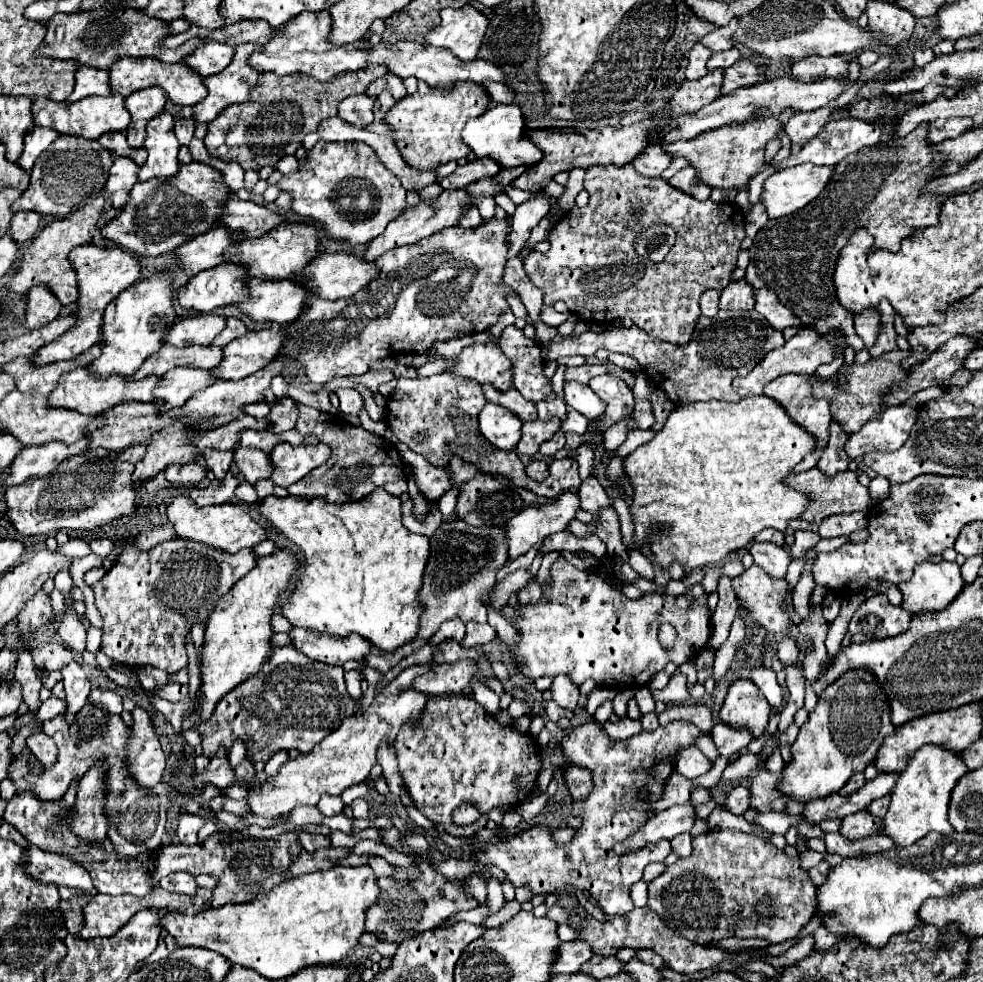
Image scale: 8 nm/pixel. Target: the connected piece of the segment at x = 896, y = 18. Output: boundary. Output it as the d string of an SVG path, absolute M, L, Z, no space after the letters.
M867 3L865 9L869 17L869 31L879 33L879 43L887 47L897 47L901 41L909 39L915 29L915 17L907 15L907 11L899 11L893 3Z

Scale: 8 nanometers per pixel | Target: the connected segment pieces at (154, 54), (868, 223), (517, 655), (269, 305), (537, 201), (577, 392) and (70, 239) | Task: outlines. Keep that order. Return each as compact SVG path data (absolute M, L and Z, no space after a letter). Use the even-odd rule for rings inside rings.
M95 9L81 11L73 15L57 13L47 21L47 35L35 55L43 55L49 59L75 61L77 65L89 65L97 69L107 69L115 59L121 57L151 57L163 63L179 63L185 55L193 51L193 47L203 45L201 39L191 39L177 49L163 49L159 41L169 35L167 23L159 23L159 19L147 19L147 15L139 15L139 11L113 11L113 9Z
M925 123L919 125L907 137L897 137L891 143L877 143L871 147L863 147L847 155L843 161L835 165L827 187L813 203L809 203L807 207L799 209L793 215L769 219L765 227L759 229L749 249L749 265L745 269L745 281L753 289L759 289L759 287L771 289L777 295L777 299L795 313L801 325L811 327L817 333L839 329L839 331L845 331L847 337L851 333L855 335L853 313L847 311L837 301L837 291L833 285L833 271L835 271L837 257L841 249L847 245L849 237L861 227L867 229L869 235L873 235L875 239L873 249L887 249L893 253L899 251L901 239L911 235L915 229L929 227L931 217L937 217L939 213L941 201L937 195L923 195L921 189L931 181L931 173L935 173L935 167L939 167L939 155L931 153L931 145L927 143Z
M557 559L549 569L549 595L543 593L537 603L519 603L517 609L511 605L503 607L501 613L521 637L517 645L509 645L507 649L525 677L567 675L577 685L585 679L593 679L597 685L623 689L629 685L645 685L665 663L673 661L681 665L705 649L711 637L711 623L707 595L701 585L693 589L699 595L699 603L703 603L703 615L683 615L683 597L675 599L671 595L649 593L631 601L605 579L605 569L605 565L599 565L593 571L579 571L569 561ZM661 623L669 623L677 631L671 649L659 643L657 631Z
M249 279L247 289L249 299L237 303L237 307L255 323L287 325L299 317L303 303L309 299L307 291L303 291L303 287L295 287L291 279Z
M545 191L535 193L533 199L521 203L517 211L509 217L509 235L507 235L507 259L513 259L525 247L531 229L549 213L549 195Z
M563 385L565 403L573 407L577 413L585 415L587 419L595 419L603 415L603 403L599 403L599 397L587 387L587 385Z
M97 197L93 203L77 209L75 213L71 213L65 219L57 219L49 225L45 225L45 229L35 237L35 241L25 249L19 269L13 275L13 279L5 285L5 289L9 293L17 293L17 295L25 295L31 287L35 285L45 285L57 299L61 305L69 305L77 301L77 279L75 279L75 271L71 271L71 263L69 263L69 251L77 245L87 245L93 237L95 231L95 223L103 211L103 197Z

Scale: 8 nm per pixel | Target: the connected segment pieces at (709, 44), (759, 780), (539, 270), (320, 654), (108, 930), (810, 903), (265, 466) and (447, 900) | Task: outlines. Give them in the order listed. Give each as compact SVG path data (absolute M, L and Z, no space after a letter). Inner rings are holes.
M733 19L727 27L721 27L721 29L715 29L715 31L711 31L711 33L707 33L699 43L701 43L703 47L711 49L713 53L731 49L731 35L735 33L737 21L739 21L739 19Z
M761 769L749 785L751 793L751 809L765 813L765 811L785 811L785 803L789 801L785 795L777 791L777 783L781 779L781 773L769 773Z
M623 165L623 167L589 167L587 173L585 173L585 191L589 193L589 205L583 207L583 209L571 209L569 213L565 213L553 227L551 227L551 233L549 233L549 243L551 243L551 249L545 253L545 255L537 255L537 253L531 253L525 261L525 271L527 271L527 277L531 277L531 283L535 287L539 287L543 291L543 305L553 305L557 301L563 301L571 313L575 313L579 319L587 321L587 323L609 323L609 321L615 321L615 319L623 319L623 317L629 317L637 327L641 327L643 331L647 331L651 337L659 339L659 341L667 341L667 343L687 343L691 341L691 335L695 331L695 325L701 317L701 311L699 311L699 297L703 291L707 289L725 289L729 285L729 275L731 271L737 267L737 253L739 253L739 247L741 247L741 241L745 239L745 221L744 214L737 209L734 204L731 203L713 203L711 199L707 201L697 201L695 197L691 195L685 195L681 193L679 189L673 189L667 185L665 179L649 179L649 177L643 177L639 173L635 173L635 169L631 165ZM655 221L665 221L665 223L671 223L671 227L675 227L677 231L677 243L675 247L671 249L671 255L667 255L667 259L663 263L641 263L637 265L637 255L635 255L635 249L631 247L631 243L635 243L635 231L639 231L639 227L645 227L647 223L655 223Z
M293 627L289 631L289 637L291 645L305 657L327 665L343 665L349 659L363 661L363 655L371 649L371 645L363 643L363 639L357 635L339 639L335 635L319 635L317 631L307 631L303 627Z
M97 893L87 905L83 905L83 929L75 935L79 939L93 939L93 937L107 937L119 931L123 923L127 923L137 911L149 907L145 899L133 895L103 895Z
M711 829L699 837L693 839L693 853L685 859L677 859L673 865L667 867L667 871L663 875L659 875L657 879L653 879L649 883L649 901L647 901L647 907L651 911L655 911L659 915L659 919L669 927L669 929L675 929L679 935L683 935L685 939L689 939L691 943L699 943L699 945L707 945L707 943L715 943L715 941L721 941L721 939L727 939L727 937L741 937L741 939L749 939L749 937L761 937L761 939L769 939L773 943L783 943L787 939L793 939L797 937L799 929L815 915L815 885L811 883L807 871L803 871L799 867L799 859L789 859L785 855L785 851L773 847L769 841L763 841L755 835L749 835L749 833L741 833L741 831L735 831L735 829Z
M237 447L235 449L235 465L245 475L249 483L255 483L257 479L271 477L271 461L269 455L265 455L261 449L255 447Z
M413 857L415 867L395 867L395 873L385 877L377 877L379 883L379 897L377 901L367 909L365 913L365 931L367 933L379 933L379 941L389 941L399 945L401 941L435 929L449 917L453 917L457 911L469 911L479 905L479 901L463 889L461 879L447 879L439 871L431 867L431 863L419 857Z

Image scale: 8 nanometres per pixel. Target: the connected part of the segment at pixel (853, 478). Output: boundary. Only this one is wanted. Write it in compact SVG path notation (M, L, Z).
M813 467L811 471L785 477L783 483L787 483L795 491L809 497L809 505L801 513L801 519L815 523L815 525L819 525L825 517L835 515L835 513L855 513L855 511L869 513L869 509L873 505L873 501L869 497L869 489L857 481L857 473L853 473L853 471L843 471L843 475L837 475L835 479L827 479L827 475L823 475L817 467Z

